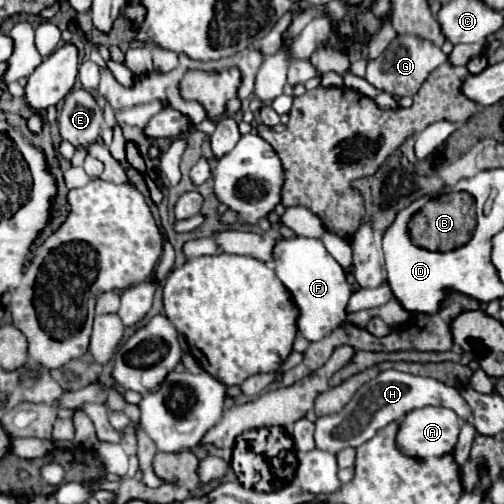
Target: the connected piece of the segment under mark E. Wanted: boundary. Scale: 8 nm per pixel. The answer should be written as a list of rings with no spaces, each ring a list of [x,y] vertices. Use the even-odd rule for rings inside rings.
[[[79,88],[65,96],[57,118],[63,140],[69,140],[75,148],[79,148],[97,142],[103,124],[103,110],[89,90]]]

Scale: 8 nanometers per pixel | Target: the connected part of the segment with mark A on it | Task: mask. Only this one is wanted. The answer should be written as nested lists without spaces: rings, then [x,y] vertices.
[[[425,406],[403,418],[397,444],[409,456],[443,456],[453,452],[457,436],[459,418],[453,410]]]

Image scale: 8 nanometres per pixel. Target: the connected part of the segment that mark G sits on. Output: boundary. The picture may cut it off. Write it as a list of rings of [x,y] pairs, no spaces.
[[[397,36],[387,48],[385,52],[381,52],[377,58],[367,60],[367,74],[365,78],[381,92],[389,92],[395,98],[403,98],[403,96],[413,96],[421,84],[425,82],[425,78],[439,66],[447,62],[447,54],[441,52],[441,48],[437,48],[435,44],[431,44],[429,40],[421,40],[417,36]]]

